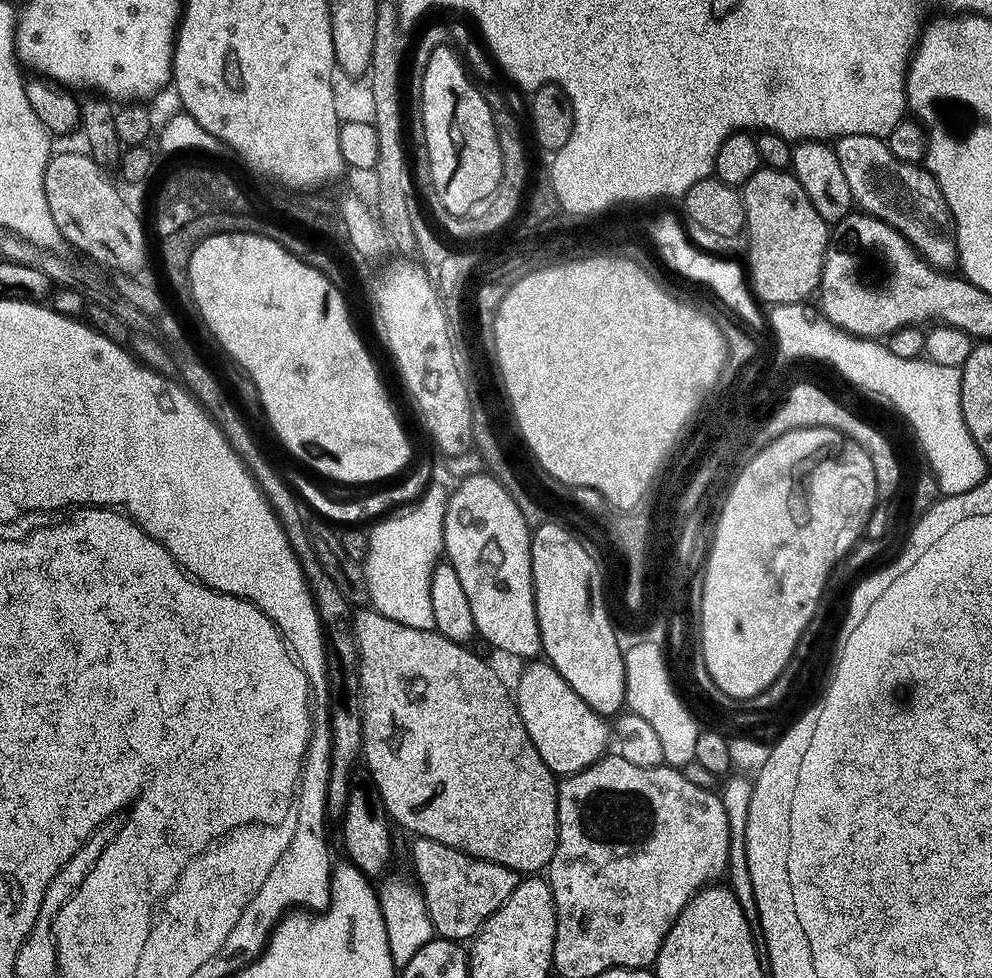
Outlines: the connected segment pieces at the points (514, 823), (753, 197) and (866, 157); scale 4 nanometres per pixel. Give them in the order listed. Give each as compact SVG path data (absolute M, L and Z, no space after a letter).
M371 606L365 608L357 607L352 614L352 625L354 626L354 638L356 639L356 649L358 650L358 662L360 663L360 705L362 706L362 738L364 739L364 751L362 753L362 764L366 769L367 775L370 777L372 784L378 790L378 794L382 798L384 808L387 810L393 825L405 828L406 831L412 832L413 837L425 836L434 842L442 842L446 846L450 846L454 850L464 852L468 856L473 856L479 860L489 860L495 864L506 866L510 870L514 870L518 874L540 874L548 867L548 863L554 858L554 850L558 842L558 802L556 801L556 789L558 787L557 777L546 766L546 762L542 762L542 754L538 754L538 750L534 746L534 742L530 742L530 734L526 734L526 726L522 726L522 718L516 709L516 701L513 693L506 685L500 681L500 676L479 656L476 652L471 652L468 644L459 644L450 638L446 638L441 632L435 630L414 630L414 626L402 626L402 622L394 622L390 618L386 618L380 612Z
M761 166L742 185L744 198L744 227L748 236L748 264L746 272L750 277L750 288L757 301L765 300L768 306L777 304L803 304L808 295L815 293L820 286L824 258L830 247L830 226L814 210L814 202L806 194L804 187L791 171L782 168Z
M870 134L839 137L835 150L859 211L898 230L898 234L905 236L932 267L941 270L957 267L956 226L952 223L952 212L948 209L938 182L928 173L927 167L900 161L881 137Z

